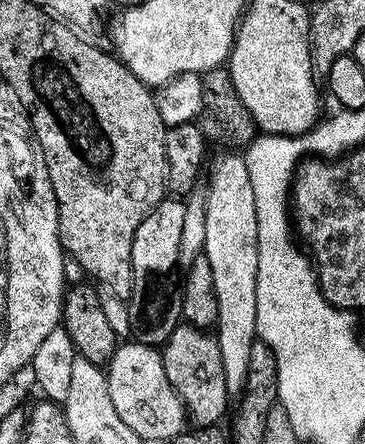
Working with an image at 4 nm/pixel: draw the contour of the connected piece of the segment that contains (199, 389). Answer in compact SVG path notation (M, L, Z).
M182 322L171 334L171 338L165 341L160 354L167 380L185 405L188 419L198 428L220 425L229 400L231 404L231 393L225 385L223 358L216 335Z

